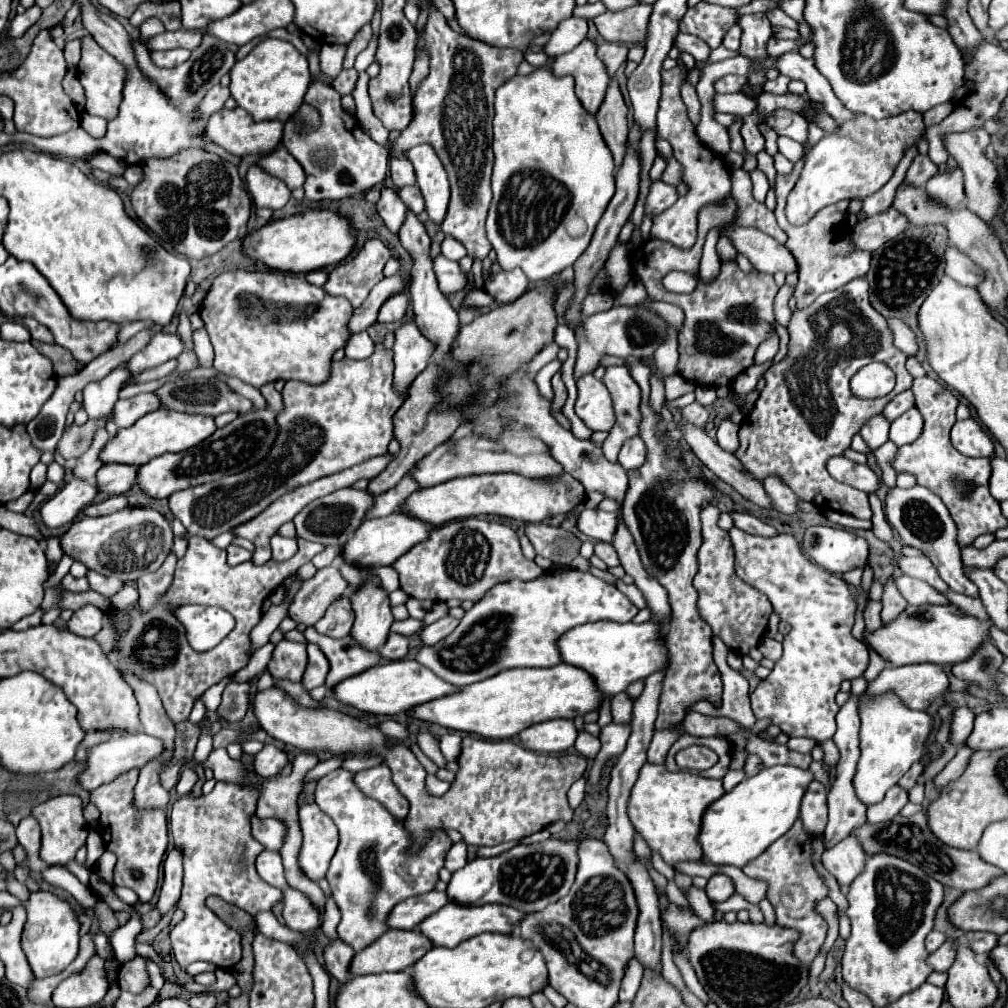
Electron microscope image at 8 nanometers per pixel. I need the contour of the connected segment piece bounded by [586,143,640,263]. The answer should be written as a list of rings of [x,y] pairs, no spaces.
[[[626,143],[624,161],[616,171],[616,193],[594,231],[594,239],[590,241],[586,255],[598,255],[600,263],[604,263],[604,259],[608,257],[618,239],[620,229],[632,215],[638,197],[638,181],[640,181],[640,157],[638,151],[634,151],[634,147]]]

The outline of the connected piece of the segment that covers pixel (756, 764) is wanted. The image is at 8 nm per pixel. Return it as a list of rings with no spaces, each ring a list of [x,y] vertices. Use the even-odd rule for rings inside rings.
[[[748,753],[746,761],[744,761],[744,773],[746,773],[746,777],[754,777],[754,775],[758,775],[762,769],[764,769],[764,765],[762,765],[762,759],[760,759],[758,755],[752,755],[752,753]]]

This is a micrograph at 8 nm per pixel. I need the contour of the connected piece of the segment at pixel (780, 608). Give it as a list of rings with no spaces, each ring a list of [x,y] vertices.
[[[730,529],[730,541],[736,551],[736,573],[742,581],[762,591],[772,603],[774,613],[780,621],[790,625],[790,631],[784,635],[782,647],[784,653],[772,673],[758,683],[758,687],[750,693],[750,703],[756,721],[768,719],[772,725],[778,725],[788,737],[812,737],[818,743],[830,739],[836,731],[834,717],[838,713],[838,705],[834,701],[840,691],[840,683],[844,679],[860,677],[868,665],[868,647],[852,637],[854,611],[856,601],[848,591],[848,585],[842,577],[822,571],[822,567],[810,563],[798,547],[798,541],[792,535],[776,535],[776,537],[754,537],[742,529]]]

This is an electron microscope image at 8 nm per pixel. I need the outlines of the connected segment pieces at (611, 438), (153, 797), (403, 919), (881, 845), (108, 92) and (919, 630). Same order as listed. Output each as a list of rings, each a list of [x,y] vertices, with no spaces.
[[[608,367],[602,381],[612,395],[616,411],[616,425],[604,441],[602,449],[610,462],[615,463],[622,443],[630,437],[640,435],[640,387],[626,367]]]
[[[152,759],[140,769],[140,779],[134,789],[134,803],[136,807],[158,807],[166,809],[166,803],[170,799],[168,791],[160,783],[160,765],[158,759]]]
[[[438,891],[410,897],[410,899],[398,903],[390,911],[386,925],[388,925],[388,929],[414,929],[422,919],[426,919],[426,915],[432,915],[446,903],[448,903],[448,897]]]
[[[920,811],[918,815],[912,817],[902,817],[896,815],[892,821],[888,823],[864,823],[860,827],[856,827],[852,831],[852,835],[860,841],[864,853],[870,855],[878,855],[878,853],[886,853],[886,855],[894,855],[900,857],[904,861],[910,861],[912,865],[920,867],[922,871],[926,871],[930,877],[934,877],[938,883],[960,889],[960,891],[972,891],[972,889],[982,889],[992,877],[1002,875],[1002,871],[998,871],[998,867],[986,863],[978,851],[962,851],[962,849],[954,849],[944,845],[938,837],[932,835],[932,831],[928,829],[926,823],[926,815]]]
[[[86,35],[82,39],[82,59],[80,59],[76,71],[78,71],[78,79],[86,93],[86,105],[84,105],[86,113],[102,117],[106,121],[114,119],[118,115],[118,105],[122,103],[122,91],[124,91],[124,83],[126,83],[126,65],[120,63],[110,53],[102,51],[102,47],[90,35]]]
[[[908,605],[894,621],[884,623],[876,631],[864,631],[864,643],[872,647],[880,657],[884,657],[890,665],[910,665],[910,663],[938,663],[952,665],[968,659],[974,649],[988,639],[990,621],[978,621],[974,617],[964,615],[956,605]]]

